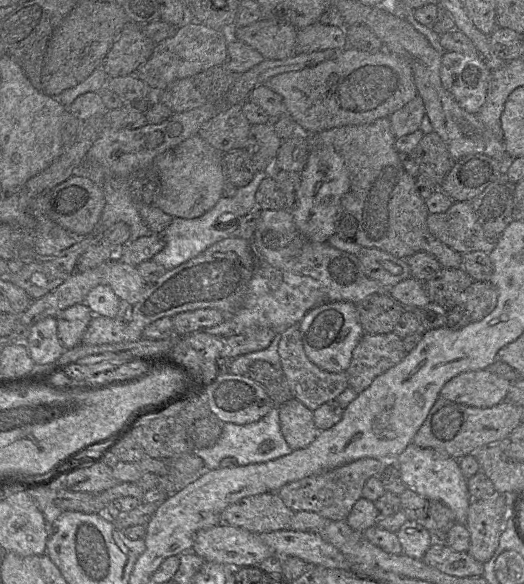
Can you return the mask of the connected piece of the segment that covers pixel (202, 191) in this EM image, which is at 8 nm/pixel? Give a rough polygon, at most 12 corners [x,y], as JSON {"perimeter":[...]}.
{"perimeter":[[195,135],[156,157],[156,207],[198,218],[223,197],[223,155]]}

